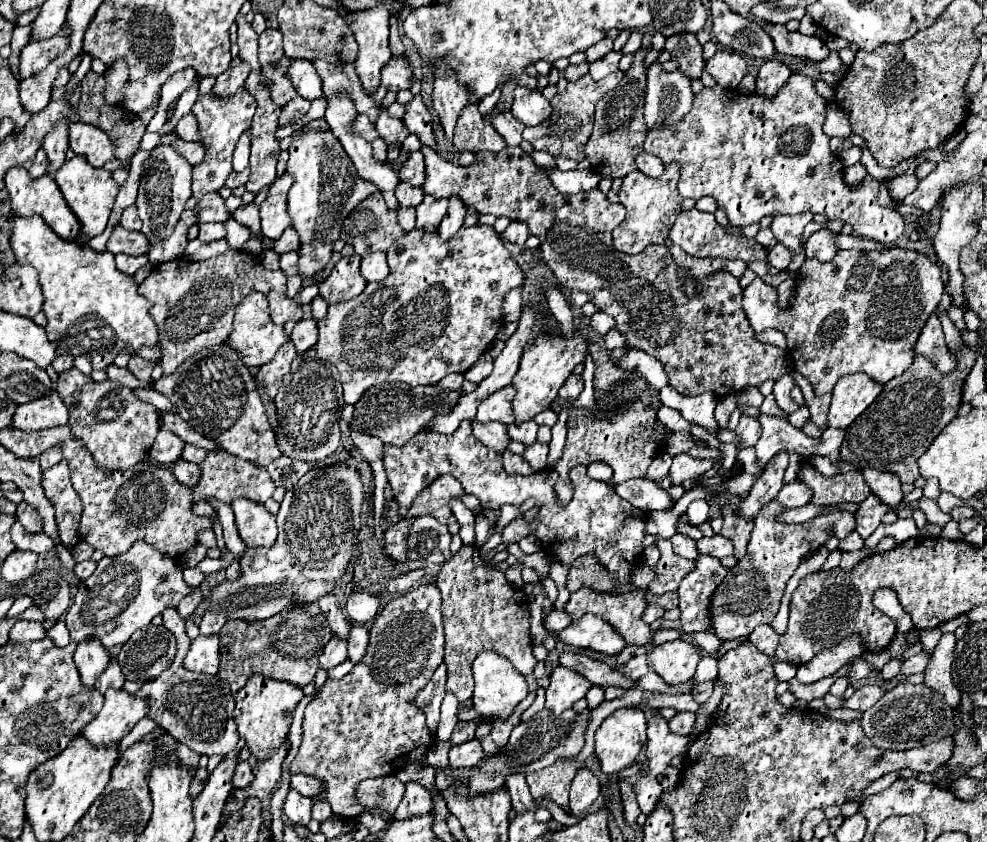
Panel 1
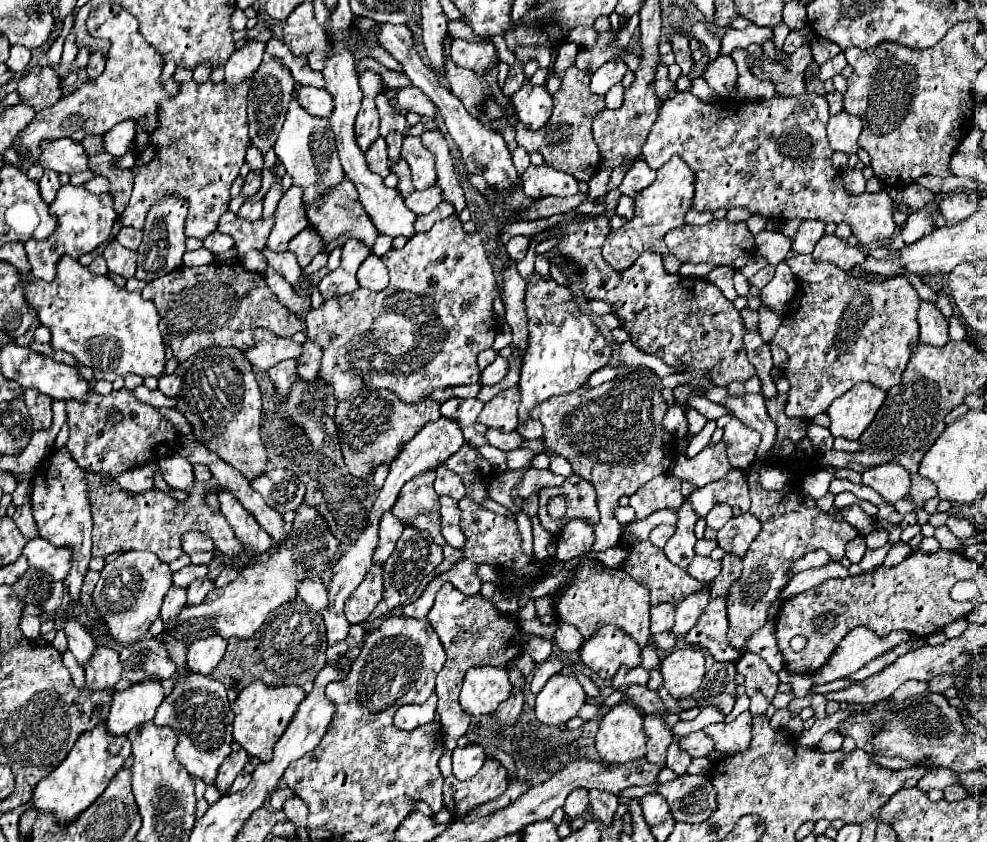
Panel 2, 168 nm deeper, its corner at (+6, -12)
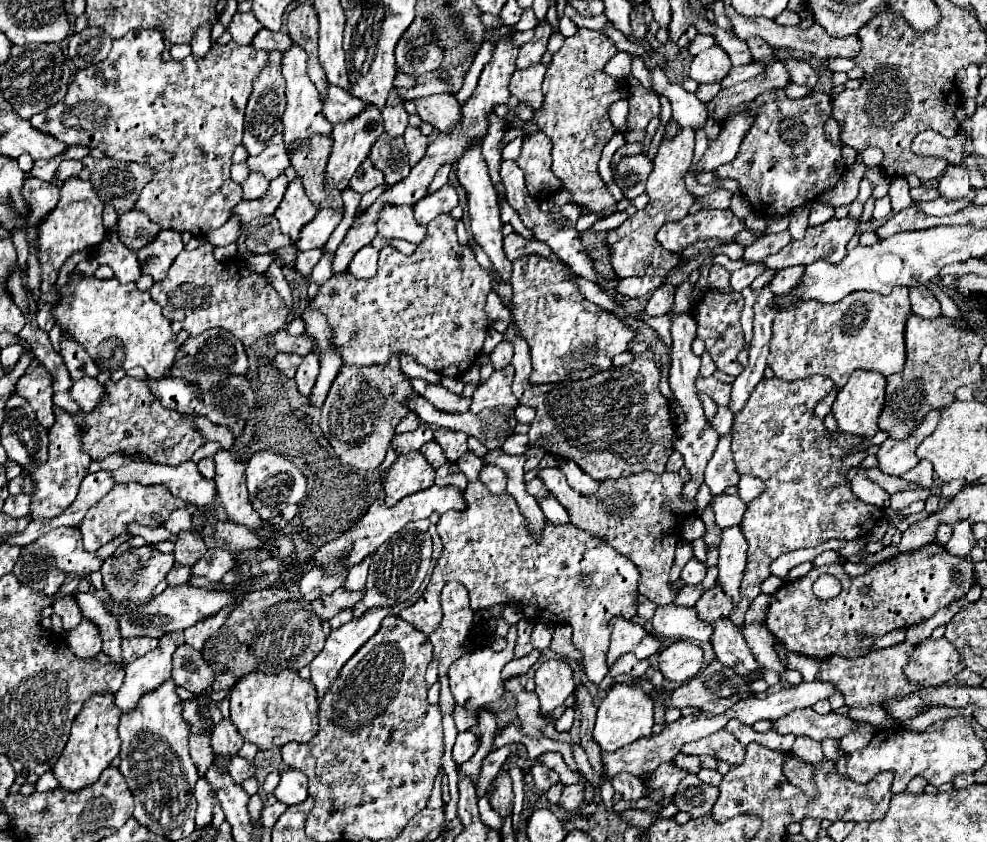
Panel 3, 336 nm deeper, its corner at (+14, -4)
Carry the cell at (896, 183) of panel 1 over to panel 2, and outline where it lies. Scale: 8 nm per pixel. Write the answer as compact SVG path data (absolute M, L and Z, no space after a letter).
M915 182L915 184L905 186L903 198L905 198L905 204L911 206L911 210L919 210L919 208L925 208L927 204L931 204L935 200L935 194Z

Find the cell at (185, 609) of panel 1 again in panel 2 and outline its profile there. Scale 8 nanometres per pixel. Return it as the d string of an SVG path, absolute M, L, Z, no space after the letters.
M201 578L189 584L187 588L187 604L201 604L201 600L205 600L205 596L215 588L215 582L211 578Z

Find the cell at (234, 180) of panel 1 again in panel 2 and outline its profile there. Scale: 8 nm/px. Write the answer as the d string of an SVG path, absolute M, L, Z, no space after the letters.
M251 172L251 174L245 178L245 186L243 186L241 194L245 194L245 196L255 196L255 194L259 192L259 188L261 188L261 174Z

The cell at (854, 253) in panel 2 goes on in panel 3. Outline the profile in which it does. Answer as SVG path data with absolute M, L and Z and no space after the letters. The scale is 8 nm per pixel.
M831 218L829 222L807 228L807 234L803 240L790 242L777 254L767 256L763 264L770 269L780 270L789 266L807 266L813 260L829 260L829 262L841 262L847 254L847 244L853 238L857 230L859 220L851 218Z

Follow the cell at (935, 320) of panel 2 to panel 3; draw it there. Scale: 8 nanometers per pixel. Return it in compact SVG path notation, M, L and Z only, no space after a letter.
M913 286L909 290L909 298L911 298L911 308L913 308L915 316L921 316L925 320L933 320L933 318L941 316L939 302L925 286Z

